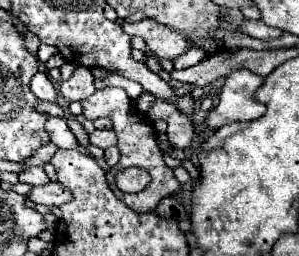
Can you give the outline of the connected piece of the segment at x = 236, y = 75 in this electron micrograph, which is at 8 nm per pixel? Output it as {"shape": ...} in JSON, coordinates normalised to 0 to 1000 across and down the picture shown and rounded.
{"shape":[[[783,270],[756,293],[742,355],[729,371],[729,410],[689,457],[709,504],[783,473],[843,473],[890,441],[890,410],[856,395],[856,348],[883,324],[876,293],[836,270]]]}

